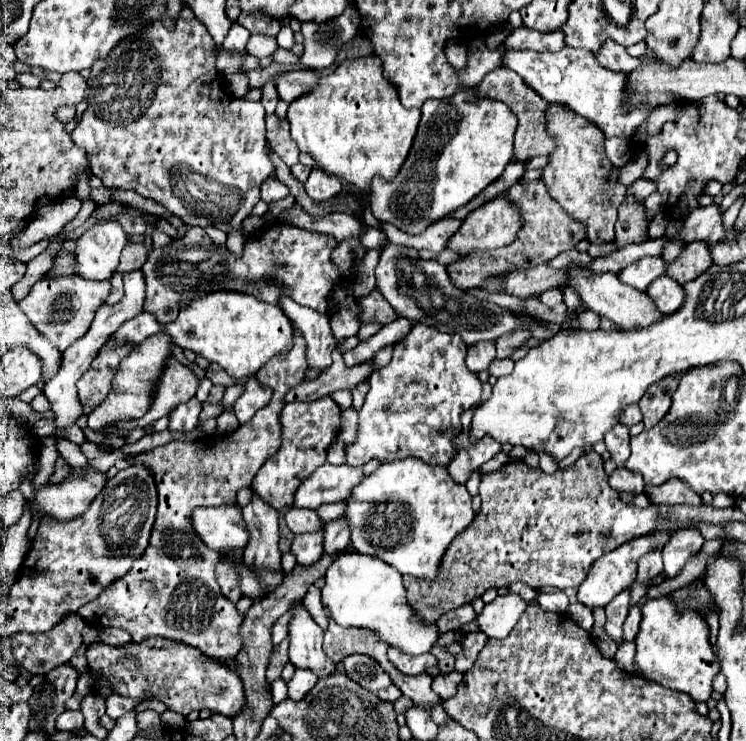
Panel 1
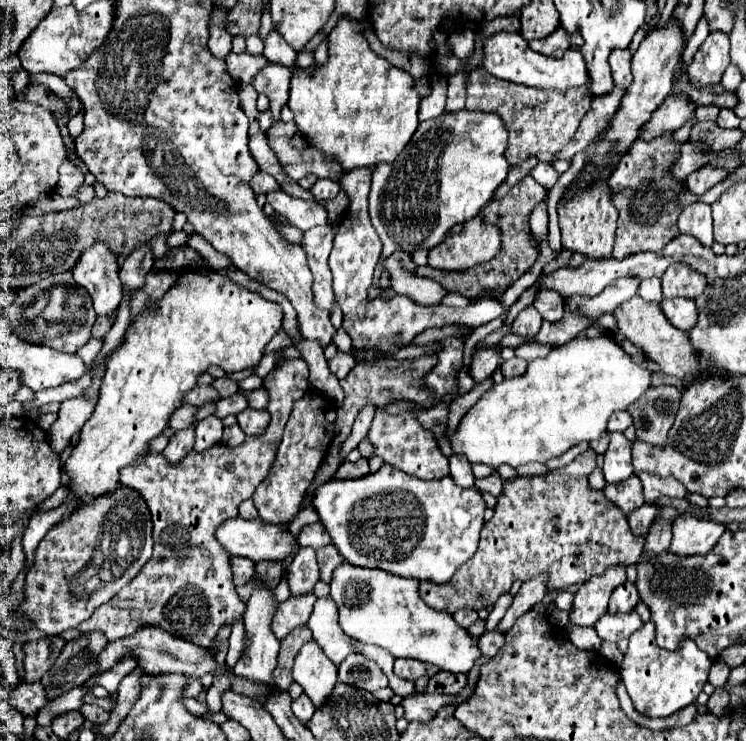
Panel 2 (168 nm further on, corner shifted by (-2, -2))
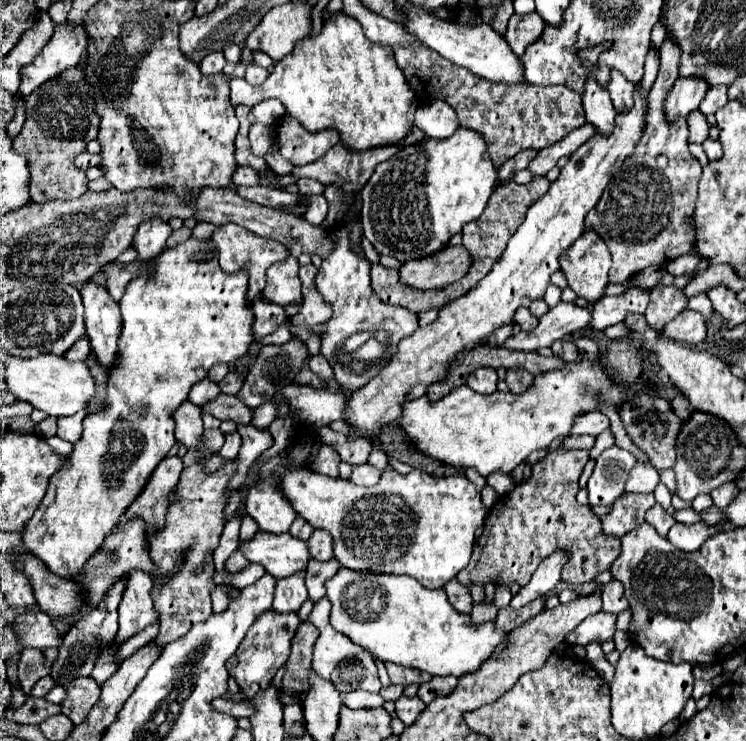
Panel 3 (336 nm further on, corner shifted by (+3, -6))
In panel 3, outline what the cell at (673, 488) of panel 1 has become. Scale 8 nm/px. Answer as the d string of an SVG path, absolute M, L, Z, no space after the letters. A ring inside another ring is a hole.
M637 462L627 478L625 484L625 492L623 494L631 494L631 492L653 492L655 486L659 484L659 472L651 466L651 464L643 464Z

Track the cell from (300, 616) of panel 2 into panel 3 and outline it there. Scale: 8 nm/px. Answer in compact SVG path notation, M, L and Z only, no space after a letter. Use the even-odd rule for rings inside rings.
M269 610L263 616L259 616L259 620L255 620L255 624L249 628L247 636L243 638L243 644L239 646L239 652L235 652L231 660L227 660L229 676L235 678L235 682L239 684L241 692L247 698L257 696L259 692L271 686L271 678L287 662L291 650L291 638L295 636L299 624L301 622L297 614L275 614Z

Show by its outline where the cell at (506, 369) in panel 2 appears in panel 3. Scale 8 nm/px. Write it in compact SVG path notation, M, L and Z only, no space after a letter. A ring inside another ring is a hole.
M507 370L505 382L513 394L521 394L533 384L533 376L525 370Z

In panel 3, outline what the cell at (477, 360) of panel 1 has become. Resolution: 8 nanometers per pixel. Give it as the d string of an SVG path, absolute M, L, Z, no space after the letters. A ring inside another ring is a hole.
M479 368L467 380L467 386L479 394L493 394L497 390L497 372L493 368Z

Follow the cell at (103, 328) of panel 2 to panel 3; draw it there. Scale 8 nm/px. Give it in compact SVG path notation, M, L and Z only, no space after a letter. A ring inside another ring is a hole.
M81 338L77 344L73 344L71 350L67 350L67 352L63 354L63 358L67 358L67 360L87 360L89 352L91 352L89 340L87 340L87 338Z

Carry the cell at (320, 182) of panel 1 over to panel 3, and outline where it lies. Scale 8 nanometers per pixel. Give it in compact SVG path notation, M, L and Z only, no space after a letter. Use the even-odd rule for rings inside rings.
M323 194L309 196L309 198L311 198L311 204L309 204L309 210L305 214L305 220L311 222L311 224L321 224L327 218L327 210L329 210L327 200L325 200Z

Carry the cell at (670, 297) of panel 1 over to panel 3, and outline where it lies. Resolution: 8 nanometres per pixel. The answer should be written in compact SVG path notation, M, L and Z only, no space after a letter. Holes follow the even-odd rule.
M683 310L675 320L665 324L663 336L667 336L669 340L679 340L679 342L697 346L697 344L705 342L707 326L705 326L705 322L703 322L699 312Z

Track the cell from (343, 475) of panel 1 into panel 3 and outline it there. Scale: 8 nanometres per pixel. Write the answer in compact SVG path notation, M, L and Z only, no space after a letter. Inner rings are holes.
M363 464L363 466L353 466L353 474L351 474L351 482L357 486L375 486L381 478L381 470L373 468L371 464Z

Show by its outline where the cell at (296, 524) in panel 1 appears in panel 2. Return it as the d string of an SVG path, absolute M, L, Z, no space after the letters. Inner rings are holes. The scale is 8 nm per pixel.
M314 522L314 524L308 524L308 526L304 526L304 528L300 530L298 542L300 542L302 546L320 548L320 546L330 544L330 536L328 536L328 530L324 528L324 524Z

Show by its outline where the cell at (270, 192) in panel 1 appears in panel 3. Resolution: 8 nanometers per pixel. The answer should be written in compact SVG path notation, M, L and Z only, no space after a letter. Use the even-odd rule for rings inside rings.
M237 166L237 170L233 172L233 184L241 184L241 186L257 186L257 184L259 184L259 172L255 172L255 168Z

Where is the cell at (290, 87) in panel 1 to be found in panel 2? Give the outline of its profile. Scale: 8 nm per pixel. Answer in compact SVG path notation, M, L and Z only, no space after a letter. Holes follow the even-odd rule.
M268 64L266 68L262 68L252 86L256 88L256 92L266 94L270 98L270 110L274 114L274 122L280 120L280 110L282 106L288 102L288 88L290 88L290 68L282 66L282 64Z

